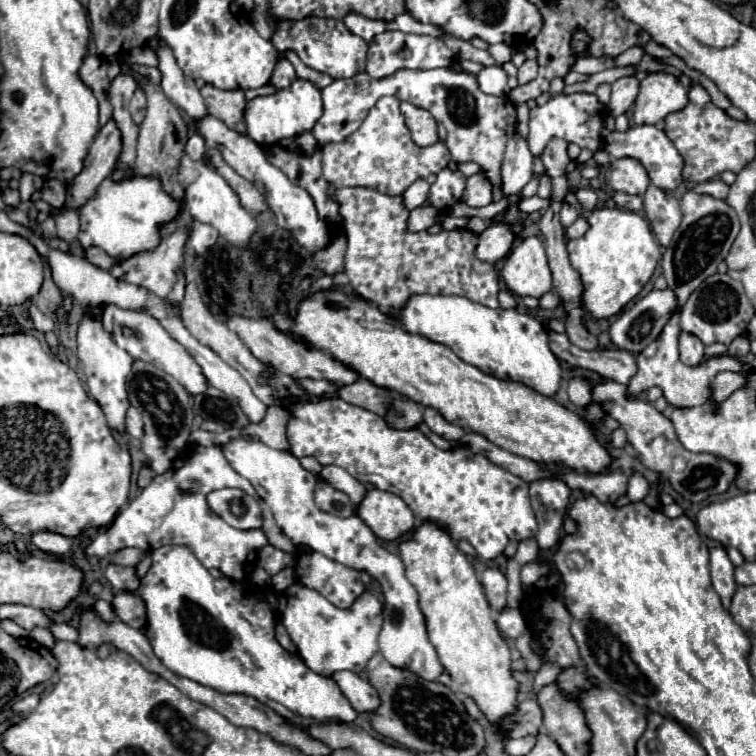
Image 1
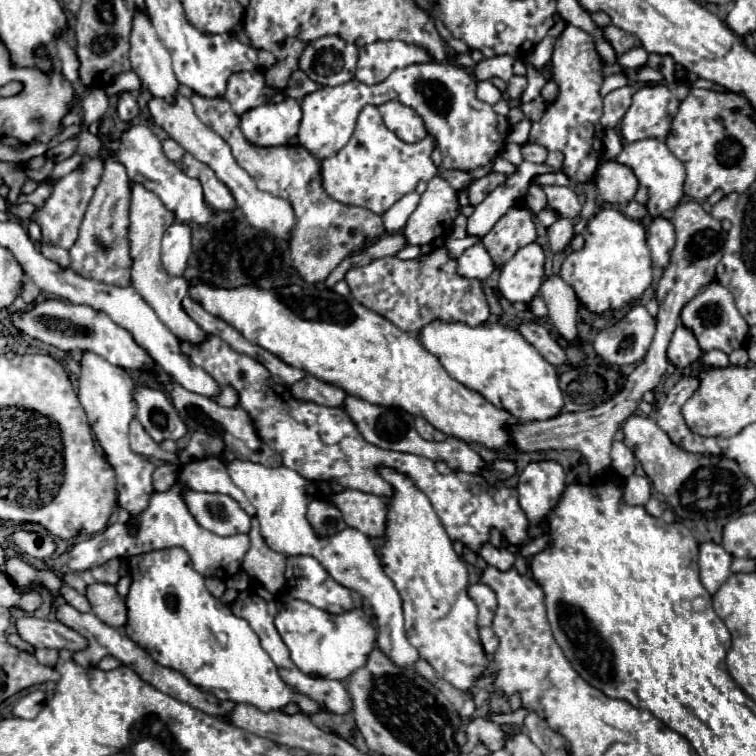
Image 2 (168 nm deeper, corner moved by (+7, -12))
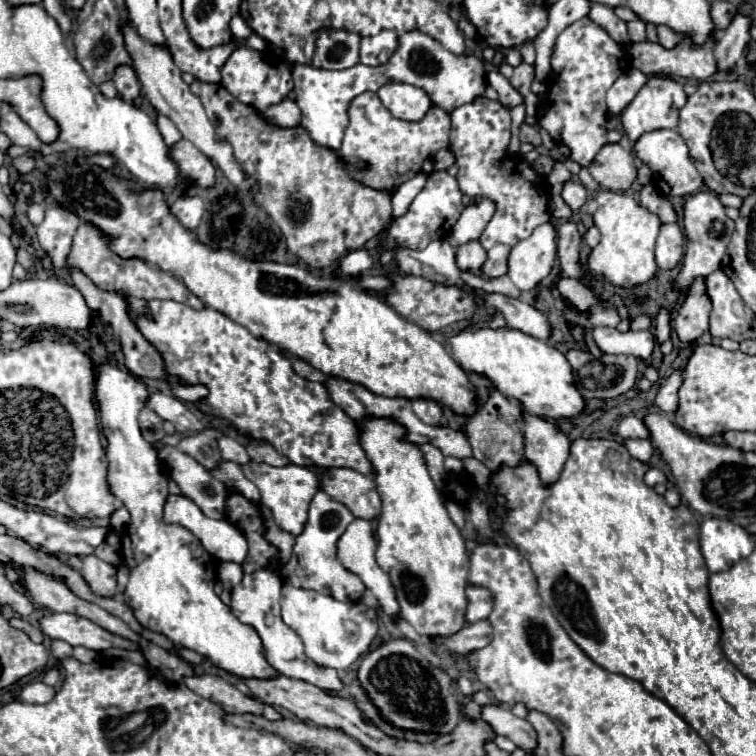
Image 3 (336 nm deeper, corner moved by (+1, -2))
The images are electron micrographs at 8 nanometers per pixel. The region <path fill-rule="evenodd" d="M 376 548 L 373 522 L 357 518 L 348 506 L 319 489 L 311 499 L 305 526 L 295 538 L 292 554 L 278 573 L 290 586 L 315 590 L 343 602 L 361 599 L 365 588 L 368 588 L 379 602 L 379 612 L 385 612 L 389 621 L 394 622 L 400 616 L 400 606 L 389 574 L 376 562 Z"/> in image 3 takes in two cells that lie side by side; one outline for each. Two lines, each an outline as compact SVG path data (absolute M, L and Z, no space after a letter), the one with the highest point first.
M319 489L311 499L305 526L295 538L291 556L278 571L282 581L295 588L315 590L338 601L353 602L361 599L365 584L361 578L341 565L337 558L337 541L354 518L356 516L350 512L348 506Z
M354 518L347 526L345 533L337 541L337 558L349 572L361 578L366 588L371 590L379 602L381 614L385 612L389 616L391 622L394 622L400 616L400 606L397 603L397 598L391 585L389 574L383 570L376 562L376 535L373 522L364 520L363 518Z

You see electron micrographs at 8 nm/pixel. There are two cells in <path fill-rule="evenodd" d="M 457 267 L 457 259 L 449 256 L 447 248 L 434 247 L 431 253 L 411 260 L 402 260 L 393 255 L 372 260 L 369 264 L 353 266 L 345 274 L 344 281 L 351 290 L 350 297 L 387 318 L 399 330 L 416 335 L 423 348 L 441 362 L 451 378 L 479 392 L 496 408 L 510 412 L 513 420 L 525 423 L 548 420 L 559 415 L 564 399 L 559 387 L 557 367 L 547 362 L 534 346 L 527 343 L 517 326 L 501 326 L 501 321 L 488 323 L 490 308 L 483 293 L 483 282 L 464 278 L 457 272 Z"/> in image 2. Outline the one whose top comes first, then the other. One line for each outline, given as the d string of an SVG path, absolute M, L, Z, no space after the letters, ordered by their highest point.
M434 247L431 253L419 255L418 258L411 260L402 260L393 255L372 260L369 264L353 266L345 274L344 281L347 282L349 290L351 290L350 297L353 297L359 304L363 304L372 312L387 318L399 330L416 336L419 330L432 320L461 321L472 327L488 323L490 308L483 293L483 282L477 279L464 278L457 272L457 267L457 259L449 256L447 248Z
M432 320L419 330L417 335L423 348L433 354L441 362L445 371L454 380L461 382L470 390L479 392L496 408L510 412L513 420L518 422L532 422L554 418L562 412L564 399L559 387L559 370L553 366L539 351L527 343L517 326L501 326L503 322L479 324L472 327L461 321Z

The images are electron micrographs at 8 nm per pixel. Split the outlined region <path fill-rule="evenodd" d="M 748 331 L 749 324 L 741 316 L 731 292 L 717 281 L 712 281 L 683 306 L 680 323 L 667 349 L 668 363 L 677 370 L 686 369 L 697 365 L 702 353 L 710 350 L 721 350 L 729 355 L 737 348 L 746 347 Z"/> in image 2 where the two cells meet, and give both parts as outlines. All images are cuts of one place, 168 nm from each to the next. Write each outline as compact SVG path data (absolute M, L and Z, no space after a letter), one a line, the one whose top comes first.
M712 281L712 283L706 285L704 290L700 290L694 298L691 298L683 306L680 314L680 324L683 324L685 328L692 332L699 343L702 353L709 352L710 350L721 350L721 352L729 355L737 348L746 347L748 342L749 324L741 316L731 292L724 288L722 284L718 284L717 281Z
M683 324L677 325L667 349L667 357L668 363L673 364L677 370L697 365L697 360L702 357L697 339Z

